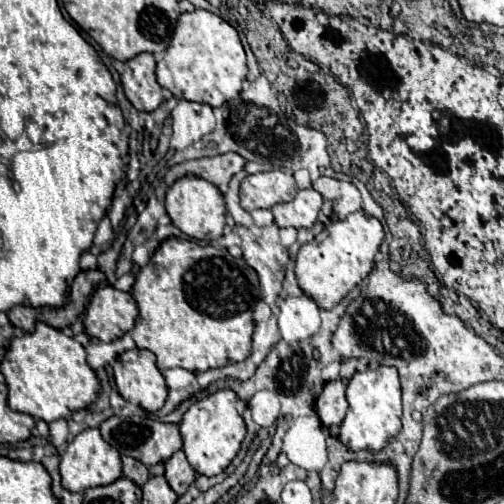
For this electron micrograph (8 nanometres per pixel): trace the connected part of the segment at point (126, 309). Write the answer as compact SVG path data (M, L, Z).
M104 286L92 294L84 316L84 332L100 342L114 342L134 328L136 316L138 308L132 294Z

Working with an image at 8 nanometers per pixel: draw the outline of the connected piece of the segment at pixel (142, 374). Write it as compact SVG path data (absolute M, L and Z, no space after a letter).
M126 350L114 362L114 380L120 396L130 404L156 412L164 406L168 388L150 350Z

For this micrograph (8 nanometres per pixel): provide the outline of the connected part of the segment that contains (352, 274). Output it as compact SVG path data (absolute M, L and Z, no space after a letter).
M358 210L354 214L348 214L344 220L334 220L328 226L324 226L324 230L320 234L314 236L314 240L306 242L296 258L296 278L300 288L304 290L304 294L310 294L320 308L332 308L336 306L358 282L362 282L368 272L374 266L374 256L380 250L380 244L384 240L384 226L378 218L368 216L364 210Z

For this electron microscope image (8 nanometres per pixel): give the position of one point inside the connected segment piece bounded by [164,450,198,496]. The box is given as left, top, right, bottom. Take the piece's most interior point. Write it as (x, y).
(179, 473)

